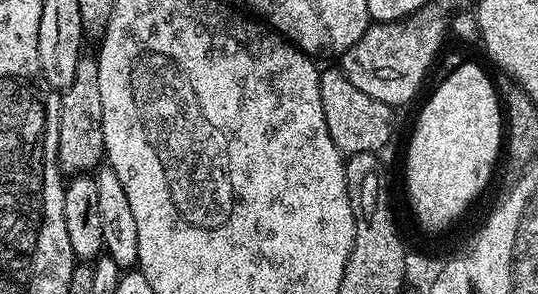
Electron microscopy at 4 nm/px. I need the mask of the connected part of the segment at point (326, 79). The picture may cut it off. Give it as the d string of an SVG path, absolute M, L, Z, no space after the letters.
M323 69L319 73L318 79L320 80L320 104L324 104L324 120L328 124L328 132L332 136L332 144L336 144L336 148L343 156L382 152L382 149L389 144L390 133L394 130L395 111L391 106L384 104L380 100L372 100L372 96L368 96L368 92L360 92L360 88L356 88L342 74L341 69Z

